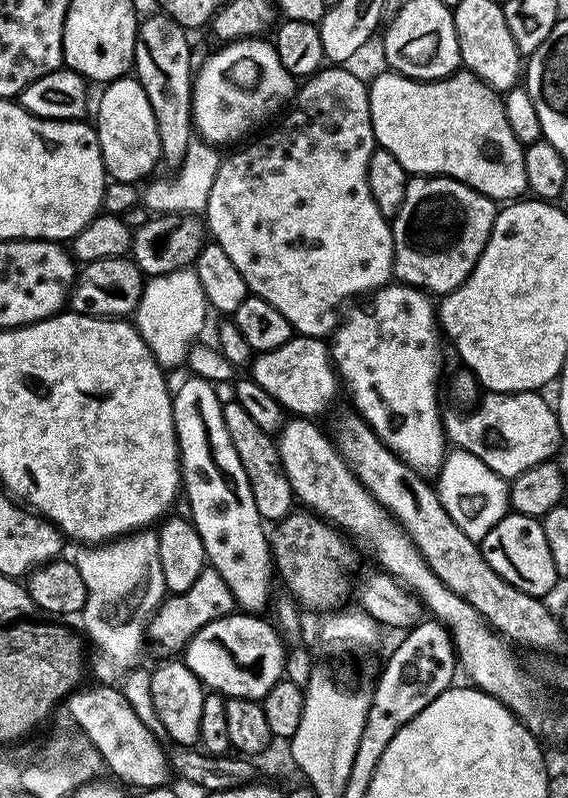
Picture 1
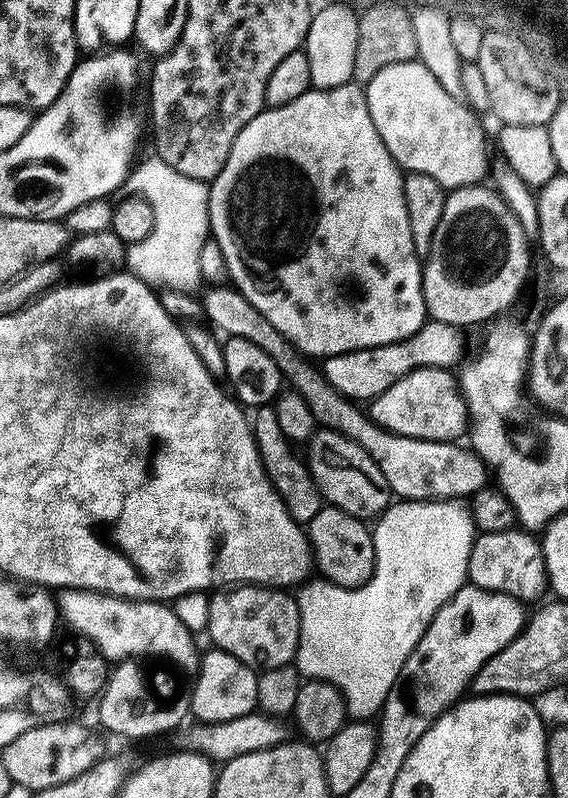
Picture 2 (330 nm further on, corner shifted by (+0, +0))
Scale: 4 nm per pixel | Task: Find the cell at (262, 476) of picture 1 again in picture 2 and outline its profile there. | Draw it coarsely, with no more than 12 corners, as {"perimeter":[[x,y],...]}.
{"perimeter":[[260,406],[250,427],[264,475],[290,518],[307,526],[322,507],[303,459]]}

